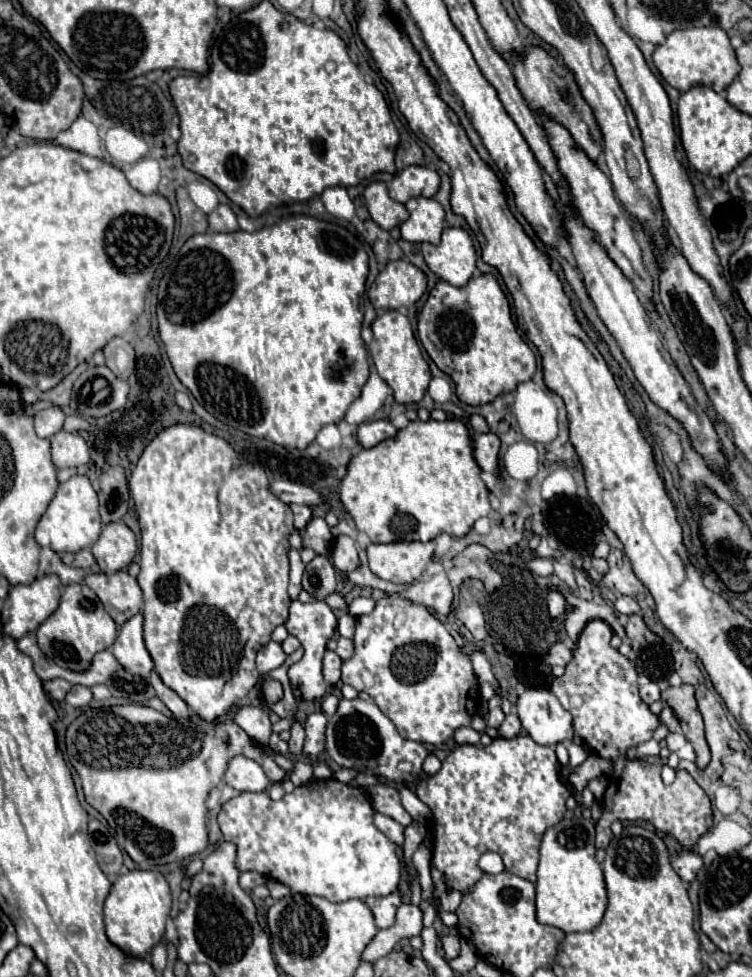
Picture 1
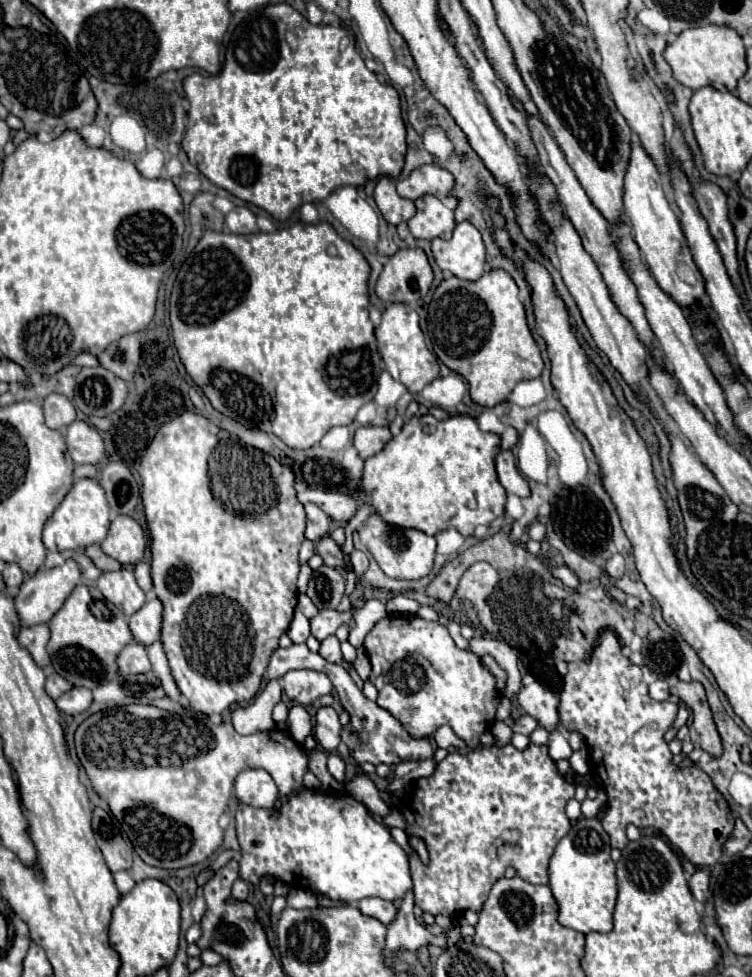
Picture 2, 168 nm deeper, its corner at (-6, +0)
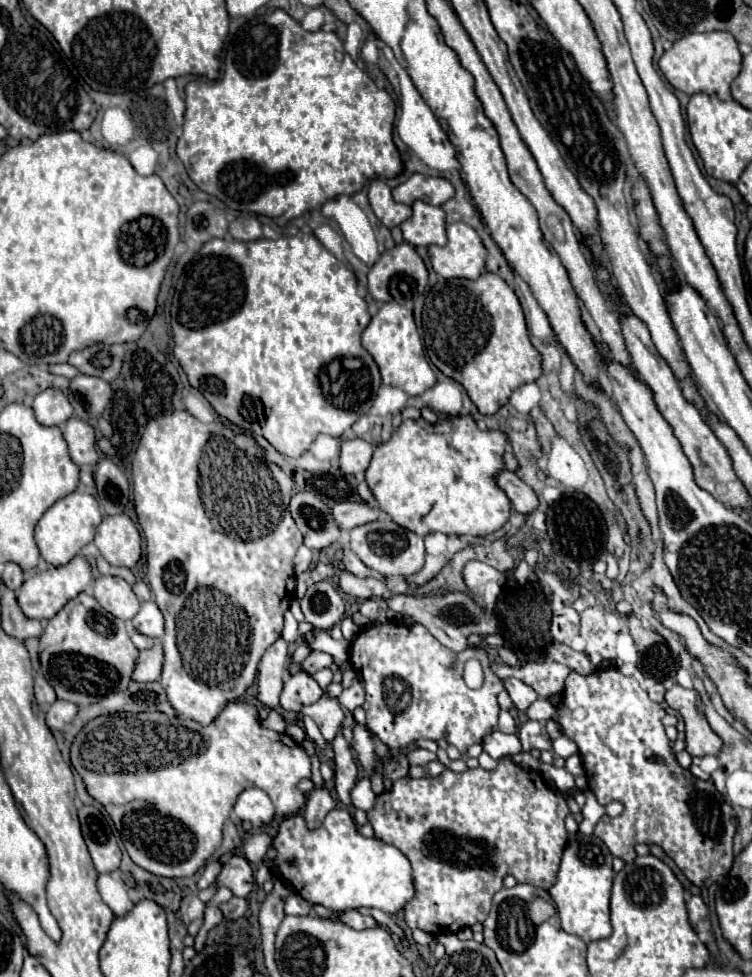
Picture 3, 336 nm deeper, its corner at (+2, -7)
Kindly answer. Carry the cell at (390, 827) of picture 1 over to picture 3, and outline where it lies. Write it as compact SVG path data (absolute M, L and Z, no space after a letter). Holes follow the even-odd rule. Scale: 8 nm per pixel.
M336 734L332 740L336 758L334 758L334 778L336 778L336 792L344 806L350 806L350 790L356 782L356 760L352 756L352 746L344 740L342 734Z

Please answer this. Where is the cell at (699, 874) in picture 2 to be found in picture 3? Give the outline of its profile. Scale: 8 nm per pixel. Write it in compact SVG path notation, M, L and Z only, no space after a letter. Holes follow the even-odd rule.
M690 896L688 902L686 902L686 906L688 906L688 914L690 914L690 924L696 928L696 924L698 924L702 918L706 918L708 908L706 908L706 904L702 902L700 896Z

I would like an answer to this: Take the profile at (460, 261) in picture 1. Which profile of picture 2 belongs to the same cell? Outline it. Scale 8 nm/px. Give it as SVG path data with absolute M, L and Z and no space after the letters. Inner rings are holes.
M468 221L456 225L452 239L434 239L432 253L438 267L458 279L476 281L484 273L484 243L478 229Z

